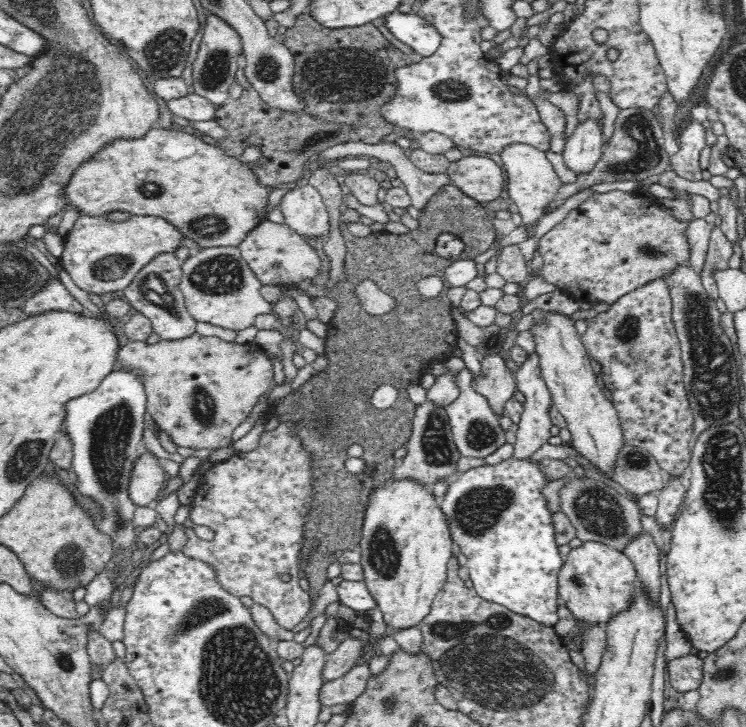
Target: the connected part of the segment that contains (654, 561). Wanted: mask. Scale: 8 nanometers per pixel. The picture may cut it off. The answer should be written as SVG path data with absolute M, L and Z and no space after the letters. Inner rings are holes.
M648 534L636 536L623 548L623 553L634 564L637 579L644 591L652 597L652 601L659 602L660 594L660 564L659 550Z

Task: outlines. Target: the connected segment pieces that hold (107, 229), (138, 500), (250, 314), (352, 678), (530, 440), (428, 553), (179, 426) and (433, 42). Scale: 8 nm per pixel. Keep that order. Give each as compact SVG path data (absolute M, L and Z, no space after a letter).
M107 215L80 216L67 232L61 265L76 286L100 296L124 290L150 260L182 246L182 233L166 219L131 215L126 222L112 222Z
M144 449L143 453L137 456L130 475L128 487L130 499L137 507L155 505L164 486L164 480L166 472L163 461Z
M240 247L200 248L182 262L182 270L183 277L179 284L179 290L183 294L187 311L195 321L210 322L214 326L240 332L240 330L254 325L254 318L258 315L270 314L273 310L273 304L266 302L264 296L260 293L262 283L254 274L254 271L250 269L248 262L242 257Z
M361 662L353 666L344 676L324 682L318 696L322 706L354 702L365 690L371 677L369 665Z
M535 352L528 354L526 360L520 364L520 368L516 371L517 390L520 390L525 396L523 402L523 413L518 422L516 431L516 442L513 444L514 450L512 457L516 460L524 460L529 458L542 446L546 444L550 436L550 428L552 428L552 419L550 418L550 406L553 402L551 394L545 380L543 379L539 358Z
M412 478L390 479L371 494L358 545L359 564L389 633L400 632L416 627L429 615L435 596L447 580L448 562L456 545L430 487Z
M194 333L180 340L160 339L154 344L146 341L129 341L116 356L120 368L138 373L147 396L147 412L152 416L154 427L165 432L176 446L202 450L224 448L232 444L231 434L244 422L260 396L271 392L274 381L272 362L268 354L254 343L243 345L226 342L216 336Z
M398 10L386 16L386 28L396 39L408 45L422 57L433 56L440 48L442 34L439 28L411 13Z

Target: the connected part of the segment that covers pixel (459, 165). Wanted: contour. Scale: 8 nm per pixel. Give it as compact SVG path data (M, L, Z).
M468 152L461 160L451 162L447 175L451 184L479 203L498 198L506 180L506 173L490 158L475 156Z

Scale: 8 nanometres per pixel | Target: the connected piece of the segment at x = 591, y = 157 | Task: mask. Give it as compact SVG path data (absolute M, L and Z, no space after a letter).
M598 119L578 123L563 148L564 163L576 174L590 172L602 153L602 128Z

